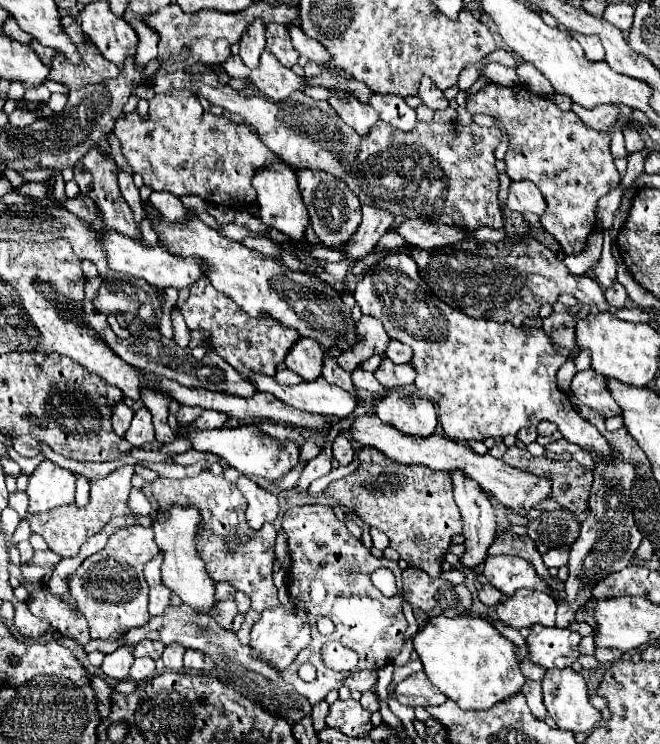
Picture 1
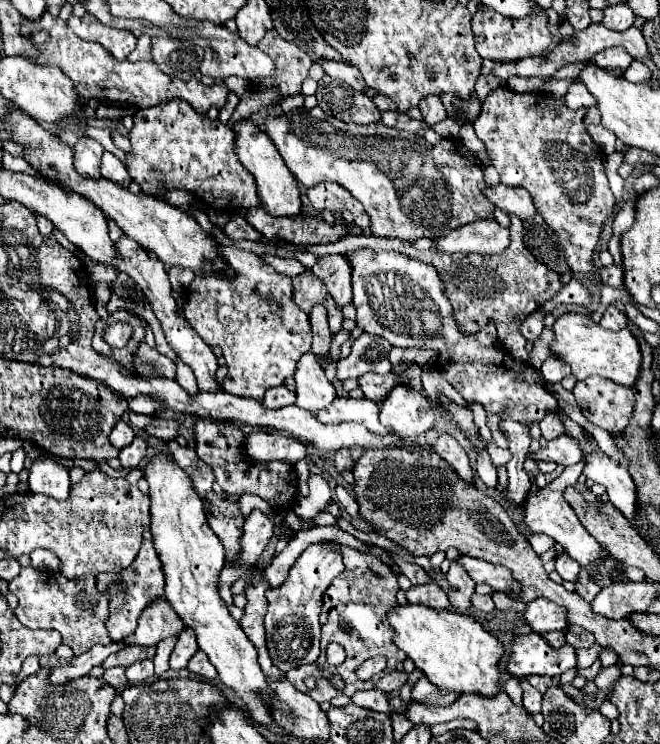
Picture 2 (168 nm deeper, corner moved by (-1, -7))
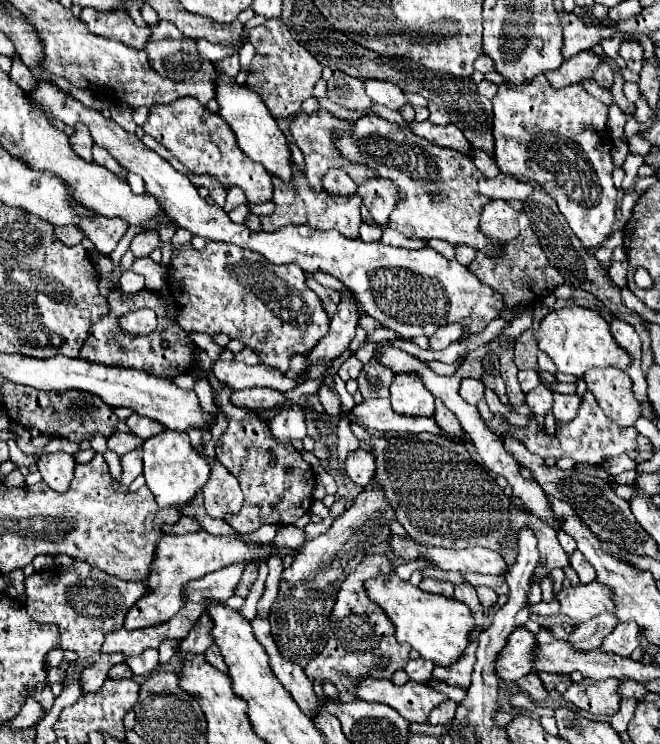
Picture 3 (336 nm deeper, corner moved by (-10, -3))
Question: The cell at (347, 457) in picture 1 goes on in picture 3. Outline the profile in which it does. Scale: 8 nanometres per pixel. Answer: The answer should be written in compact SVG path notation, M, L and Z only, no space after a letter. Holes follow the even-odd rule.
M357 449L347 455L345 471L349 479L361 487L367 487L371 483L371 477L375 473L375 461L373 455L367 449Z

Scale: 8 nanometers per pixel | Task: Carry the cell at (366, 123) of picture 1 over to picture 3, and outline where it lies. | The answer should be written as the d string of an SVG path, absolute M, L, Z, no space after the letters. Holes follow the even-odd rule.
M335 71L333 77L327 81L327 97L333 103L339 103L351 111L369 111L373 101L365 95L365 87L361 79L351 77L343 71Z

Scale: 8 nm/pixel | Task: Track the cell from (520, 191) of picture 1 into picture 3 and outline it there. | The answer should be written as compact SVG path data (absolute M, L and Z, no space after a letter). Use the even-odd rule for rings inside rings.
M497 175L493 179L481 179L479 181L479 193L487 195L489 199L503 199L503 201L519 199L519 201L525 201L533 193L533 185L523 183L515 177Z

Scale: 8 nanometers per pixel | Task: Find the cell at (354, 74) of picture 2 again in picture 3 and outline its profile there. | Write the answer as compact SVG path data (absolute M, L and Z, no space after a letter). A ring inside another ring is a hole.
M363 79L363 85L365 85L365 89L367 89L367 95L369 95L375 103L379 103L379 105L385 105L385 107L389 107L389 109L399 109L401 105L407 103L403 91L401 91L397 85L393 85L393 83L375 81L375 79L373 79L373 81Z

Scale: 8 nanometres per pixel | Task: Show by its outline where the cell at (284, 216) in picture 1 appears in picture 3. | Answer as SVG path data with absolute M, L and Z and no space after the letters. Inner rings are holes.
M221 75L217 79L217 103L219 103L219 115L231 125L233 133L237 135L237 143L241 147L241 151L261 163L273 177L281 179L281 181L291 181L293 177L293 161L291 161L291 151L289 151L289 143L285 139L285 135L281 133L281 129L277 127L275 119L271 117L269 109L263 105L261 97L257 93L253 93L251 89L247 89L245 85L237 85L235 79Z

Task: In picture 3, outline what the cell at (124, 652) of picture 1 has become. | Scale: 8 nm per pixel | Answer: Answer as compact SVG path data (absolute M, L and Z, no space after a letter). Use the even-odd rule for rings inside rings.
M117 663L117 665L113 665L109 669L109 677L111 679L131 679L133 673L131 673L131 669L125 663Z

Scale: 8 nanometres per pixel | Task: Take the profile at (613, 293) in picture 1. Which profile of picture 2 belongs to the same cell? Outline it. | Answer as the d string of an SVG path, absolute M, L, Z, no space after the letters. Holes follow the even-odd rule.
M608 305L608 309L604 311L604 315L600 319L600 325L606 327L606 329L610 329L610 331L620 331L620 329L626 329L628 319L614 305Z

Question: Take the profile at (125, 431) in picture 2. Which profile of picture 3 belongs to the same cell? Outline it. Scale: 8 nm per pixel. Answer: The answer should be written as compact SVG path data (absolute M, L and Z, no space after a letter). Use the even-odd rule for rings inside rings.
M113 433L107 441L107 447L111 451L115 451L119 457L133 451L135 447L139 447L143 441L139 437L135 437L133 433Z

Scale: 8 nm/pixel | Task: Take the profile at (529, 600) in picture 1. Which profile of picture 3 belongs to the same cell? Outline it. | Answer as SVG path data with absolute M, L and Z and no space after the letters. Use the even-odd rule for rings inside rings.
M595 581L587 585L575 585L569 589L561 589L559 593L555 593L555 599L561 605L559 611L571 617L575 623L587 621L603 611L609 611L609 613L615 611L609 589Z

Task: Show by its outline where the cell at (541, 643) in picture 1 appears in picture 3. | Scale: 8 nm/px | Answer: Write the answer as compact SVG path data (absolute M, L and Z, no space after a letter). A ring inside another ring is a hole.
M517 627L503 649L497 661L497 675L505 681L517 681L523 675L535 671L537 661L537 639L525 627Z

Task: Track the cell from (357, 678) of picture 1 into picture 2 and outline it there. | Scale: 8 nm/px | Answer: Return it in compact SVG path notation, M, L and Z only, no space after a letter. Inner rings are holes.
M394 671L394 673L386 675L386 677L382 677L382 679L376 683L376 687L382 689L382 691L386 691L386 693L398 691L398 689L406 683L406 679L408 679L408 675L406 675L404 671Z

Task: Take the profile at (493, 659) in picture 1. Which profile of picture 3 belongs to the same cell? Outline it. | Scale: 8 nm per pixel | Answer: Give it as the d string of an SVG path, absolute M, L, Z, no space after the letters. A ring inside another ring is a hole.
M395 573L391 577L379 575L375 579L369 579L365 583L365 589L371 601L379 601L379 607L395 623L395 639L399 643L409 643L423 659L429 659L441 667L449 667L463 657L469 643L469 635L475 631L471 609L465 603L439 595L429 595L419 587L401 581Z

